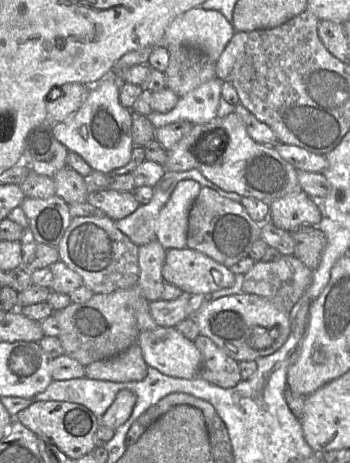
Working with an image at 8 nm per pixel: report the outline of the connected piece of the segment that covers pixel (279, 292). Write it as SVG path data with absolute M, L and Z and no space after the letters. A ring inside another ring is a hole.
M294 255L271 262L256 261L244 274L242 292L263 297L290 312L312 282L313 270Z

